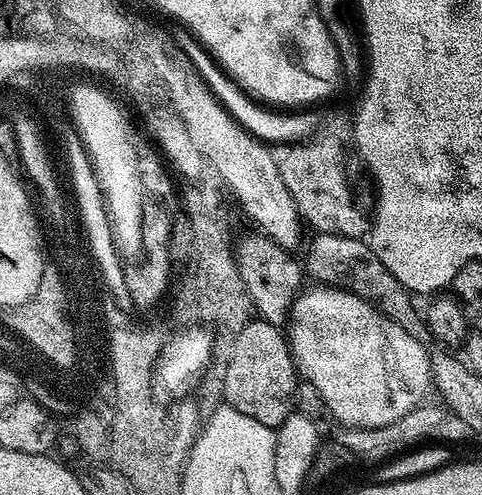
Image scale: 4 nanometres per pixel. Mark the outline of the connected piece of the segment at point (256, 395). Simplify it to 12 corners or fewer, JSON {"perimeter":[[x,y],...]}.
{"perimeter":[[254,320],[220,377],[225,404],[272,430],[300,384],[279,326]]}

